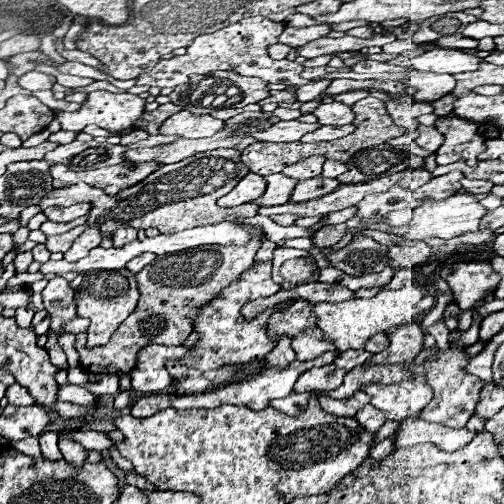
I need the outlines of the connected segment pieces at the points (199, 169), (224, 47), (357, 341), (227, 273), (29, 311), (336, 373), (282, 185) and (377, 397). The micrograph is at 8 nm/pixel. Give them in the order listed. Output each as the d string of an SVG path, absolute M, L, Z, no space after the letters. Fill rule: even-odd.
M217 148L209 152L195 154L183 162L161 166L153 176L143 180L137 186L131 186L117 196L107 196L101 188L93 188L87 184L73 184L69 188L52 190L37 204L43 212L48 207L73 206L77 202L91 202L91 214L89 222L93 224L99 218L103 218L101 234L113 234L119 226L133 226L137 230L157 228L161 234L173 234L179 230L205 226L205 224L217 224L223 220L243 220L257 214L257 204L243 204L237 208L219 208L217 200L231 192L241 178L245 178L249 168L241 162L241 152L233 148Z
M251 16L251 18L243 18L241 22L229 24L217 32L201 34L187 48L187 54L175 56L169 60L159 60L153 70L149 70L137 78L137 84L175 88L179 84L189 82L189 76L193 76L193 74L207 76L215 70L233 70L233 72L243 74L243 76L257 76L257 78L267 80L267 82L283 82L289 88L299 88L299 86L307 84L307 80L301 78L303 66L299 62L291 62L291 60L273 60L267 54L269 34L281 34L283 28L285 28L283 24L271 22L265 16ZM231 32L241 32L241 34L231 34Z
M407 280L397 290L383 290L373 298L353 298L347 302L321 302L315 304L313 316L317 318L317 328L321 328L323 338L331 340L337 350L361 350L365 342L379 332L389 332L391 328L397 328L413 318L419 316L417 304L423 298L423 290Z
M249 228L249 244L237 246L209 246L209 248L195 248L175 254L157 256L153 264L147 264L137 274L139 284L139 302L137 308L121 322L115 330L111 340L105 346L87 348L87 332L77 334L75 348L81 356L81 368L89 374L129 374L137 363L137 353L147 344L167 344L167 346L181 346L185 338L191 334L191 318L197 310L213 300L217 292L237 280L247 268L253 266L255 254L265 240L265 232L261 228Z
M31 306L27 308L17 308L17 314L15 314L15 320L21 328L31 328L31 320L33 320L33 314L35 310Z
M335 364L311 368L295 384L295 392L331 392L343 384L345 370L337 368Z
M269 174L267 176L267 190L265 194L257 200L259 206L277 206L289 202L289 196L293 188L297 186L297 180L283 176L283 174Z
M413 378L403 380L401 384L369 384L367 392L371 394L371 406L381 410L389 420L401 422L413 414L419 414L433 398L429 384L417 382ZM401 408L401 412L399 412Z

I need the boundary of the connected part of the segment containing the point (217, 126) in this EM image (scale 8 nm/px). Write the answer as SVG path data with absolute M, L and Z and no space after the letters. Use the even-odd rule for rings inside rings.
M181 110L161 124L159 134L179 136L179 138L207 138L207 136L213 136L215 132L219 132L221 128L223 128L223 122L215 120L209 114L195 116L187 110Z

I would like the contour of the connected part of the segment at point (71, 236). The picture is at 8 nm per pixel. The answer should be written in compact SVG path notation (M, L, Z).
M77 226L77 228L73 228L73 230L69 230L67 234L51 236L51 238L47 238L45 246L47 246L49 252L67 252L69 246L73 244L73 240L75 240L83 230L85 230L85 226Z

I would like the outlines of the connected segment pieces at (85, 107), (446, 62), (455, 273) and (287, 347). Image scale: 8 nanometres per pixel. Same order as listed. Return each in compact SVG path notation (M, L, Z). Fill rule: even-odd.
M107 90L91 92L79 110L75 112L59 112L57 120L63 130L81 130L87 124L97 124L113 134L133 128L139 116L145 110L145 98L121 92L111 94Z
M435 46L435 48L423 52L421 56L413 58L413 68L421 70L421 72L457 74L457 72L477 70L481 62L483 62L483 58L479 58L475 52Z
M485 260L445 264L441 276L453 290L453 300L461 310L469 310L473 304L481 302L487 292L497 288L501 280Z
M283 336L277 346L267 354L267 366L269 368L287 368L289 362L295 360L295 352L291 348L291 338L289 336Z

